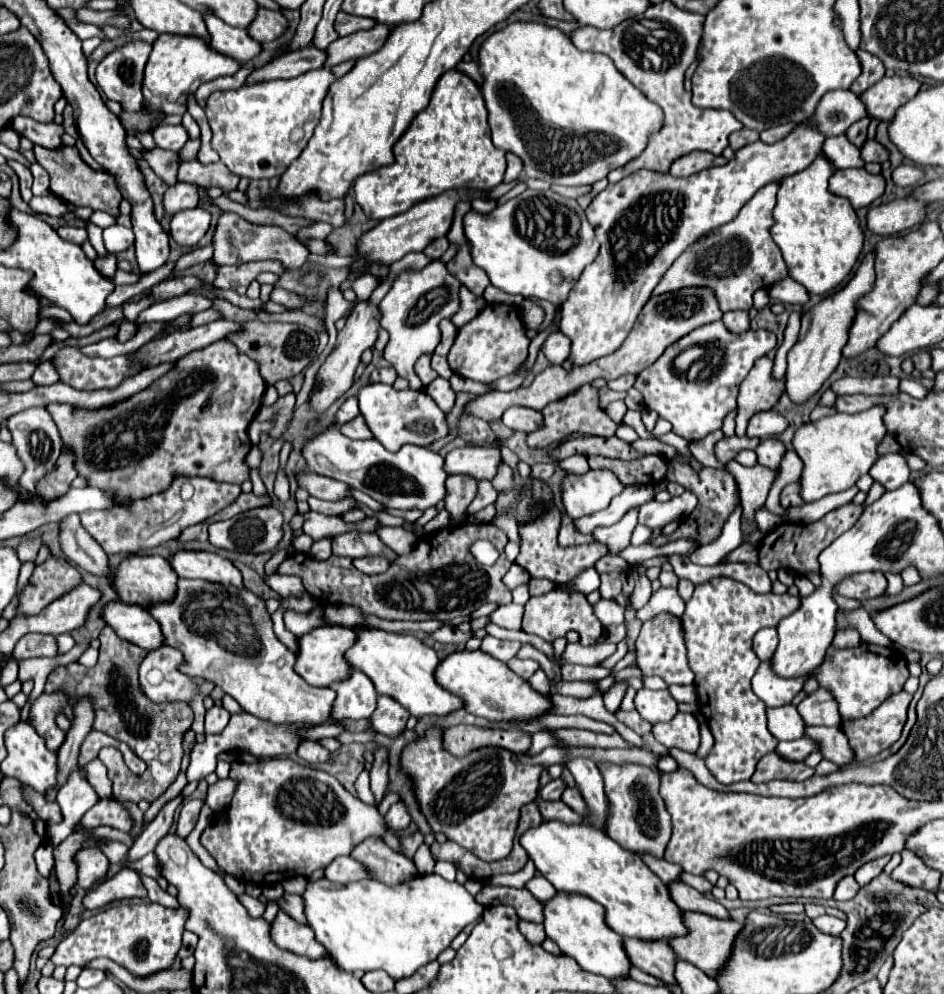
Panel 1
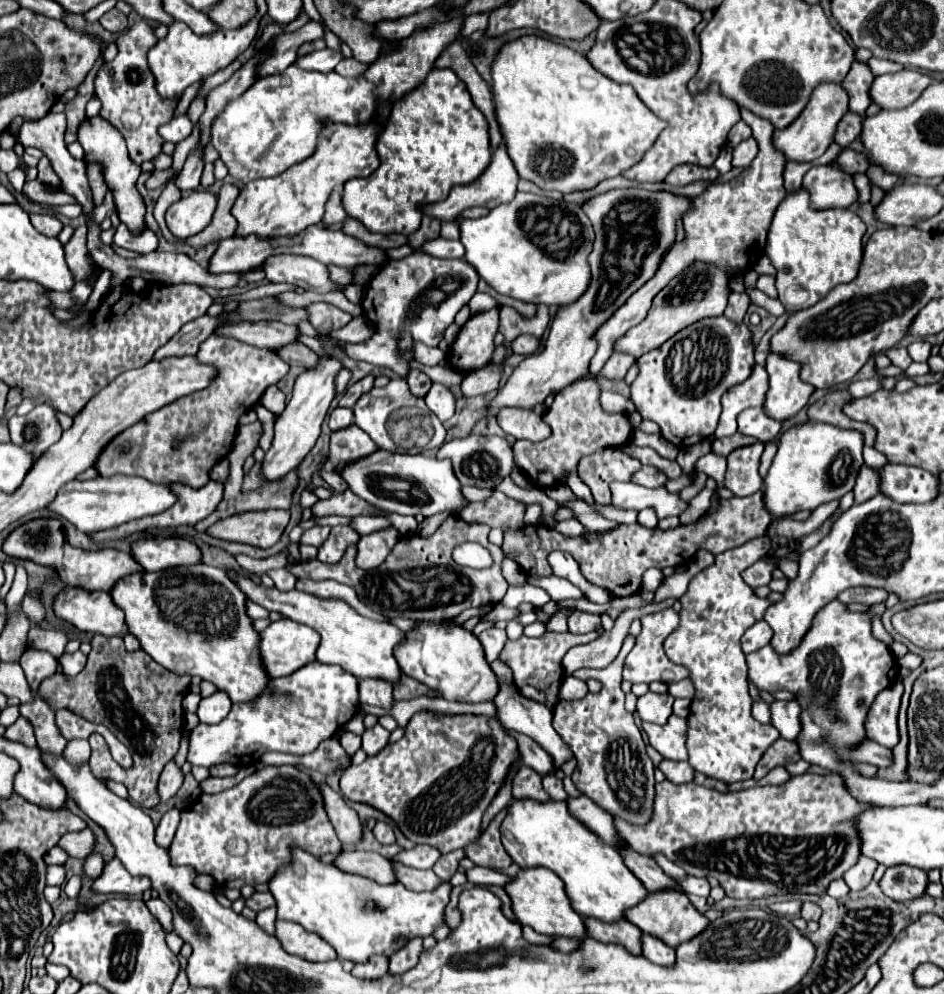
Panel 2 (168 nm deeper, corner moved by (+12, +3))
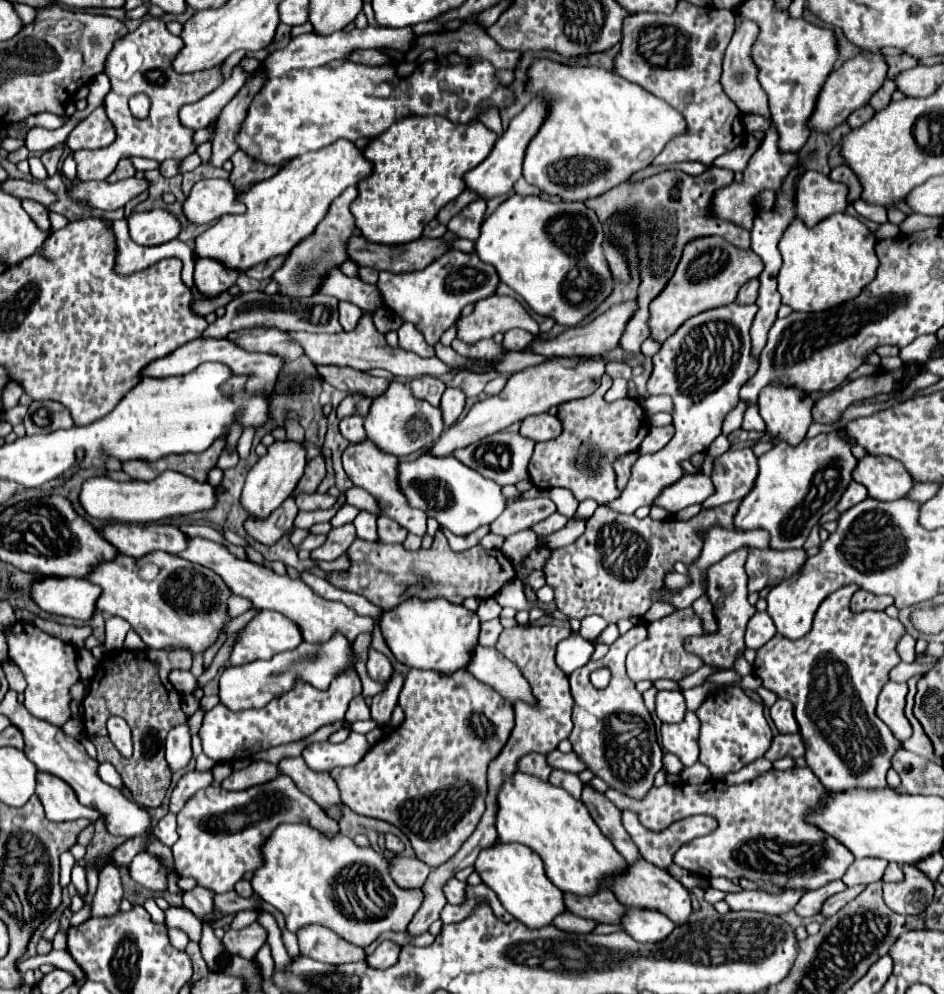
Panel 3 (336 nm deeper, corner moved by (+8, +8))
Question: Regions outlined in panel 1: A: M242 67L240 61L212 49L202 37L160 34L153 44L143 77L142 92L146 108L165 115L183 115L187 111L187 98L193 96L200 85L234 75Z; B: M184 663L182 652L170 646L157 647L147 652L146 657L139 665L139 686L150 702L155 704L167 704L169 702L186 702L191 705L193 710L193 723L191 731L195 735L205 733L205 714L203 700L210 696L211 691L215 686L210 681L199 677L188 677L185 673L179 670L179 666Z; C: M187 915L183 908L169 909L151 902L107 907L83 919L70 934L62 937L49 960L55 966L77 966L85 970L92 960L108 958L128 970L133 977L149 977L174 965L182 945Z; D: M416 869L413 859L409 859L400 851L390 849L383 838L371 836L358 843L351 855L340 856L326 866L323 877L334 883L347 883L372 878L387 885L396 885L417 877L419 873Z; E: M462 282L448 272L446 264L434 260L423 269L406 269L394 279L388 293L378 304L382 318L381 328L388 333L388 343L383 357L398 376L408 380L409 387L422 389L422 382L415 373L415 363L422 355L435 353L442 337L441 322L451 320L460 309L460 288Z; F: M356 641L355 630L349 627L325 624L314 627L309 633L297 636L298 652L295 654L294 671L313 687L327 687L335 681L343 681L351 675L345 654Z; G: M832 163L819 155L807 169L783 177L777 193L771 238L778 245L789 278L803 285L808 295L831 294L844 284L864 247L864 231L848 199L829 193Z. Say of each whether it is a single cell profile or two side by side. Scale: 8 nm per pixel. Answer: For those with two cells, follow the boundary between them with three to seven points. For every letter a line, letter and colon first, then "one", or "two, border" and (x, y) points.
A: one
B: one
C: one
D: two, border (350, 856), (359, 860), (371, 877)
E: one
F: one
G: one

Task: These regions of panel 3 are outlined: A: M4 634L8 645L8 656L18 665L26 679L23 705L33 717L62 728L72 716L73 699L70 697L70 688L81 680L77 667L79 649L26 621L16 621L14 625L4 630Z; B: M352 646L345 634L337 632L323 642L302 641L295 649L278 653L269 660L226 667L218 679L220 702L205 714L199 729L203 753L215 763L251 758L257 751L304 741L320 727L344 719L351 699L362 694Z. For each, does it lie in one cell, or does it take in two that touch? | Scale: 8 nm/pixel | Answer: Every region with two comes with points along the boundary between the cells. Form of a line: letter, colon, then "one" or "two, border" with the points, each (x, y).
A: one
B: two, border (354, 670), (337, 676), (324, 691), (299, 682), (262, 708), (232, 710), (220, 702)

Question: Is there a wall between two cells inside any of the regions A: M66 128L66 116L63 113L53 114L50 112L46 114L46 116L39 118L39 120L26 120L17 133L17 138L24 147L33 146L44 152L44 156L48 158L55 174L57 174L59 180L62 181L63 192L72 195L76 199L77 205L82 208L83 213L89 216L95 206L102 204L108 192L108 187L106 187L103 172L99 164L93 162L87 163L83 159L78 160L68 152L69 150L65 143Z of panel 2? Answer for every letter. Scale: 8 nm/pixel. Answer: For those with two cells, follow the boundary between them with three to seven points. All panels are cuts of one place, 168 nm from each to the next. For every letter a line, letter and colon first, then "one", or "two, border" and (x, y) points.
A: two, border (86, 162), (85, 175), (89, 185), (91, 200), (95, 205)

